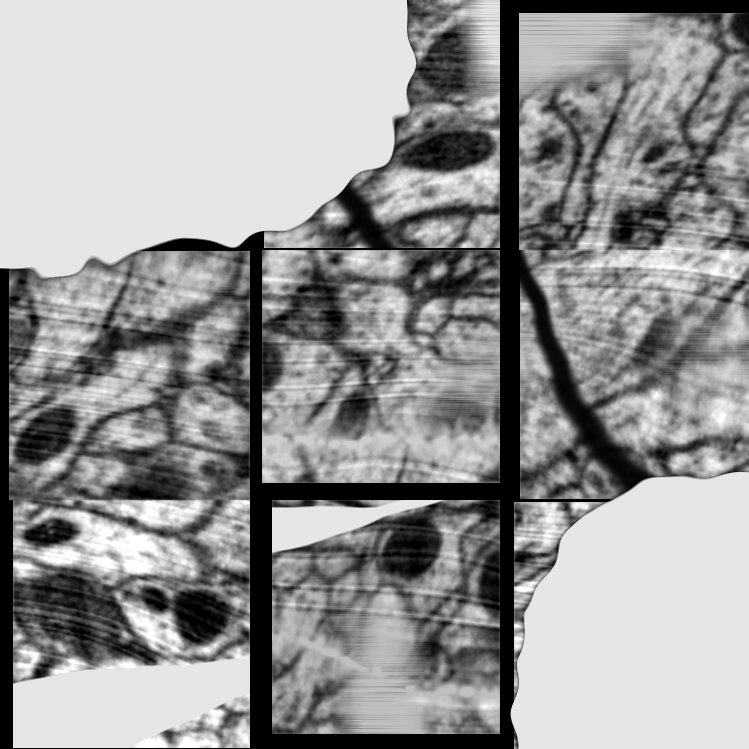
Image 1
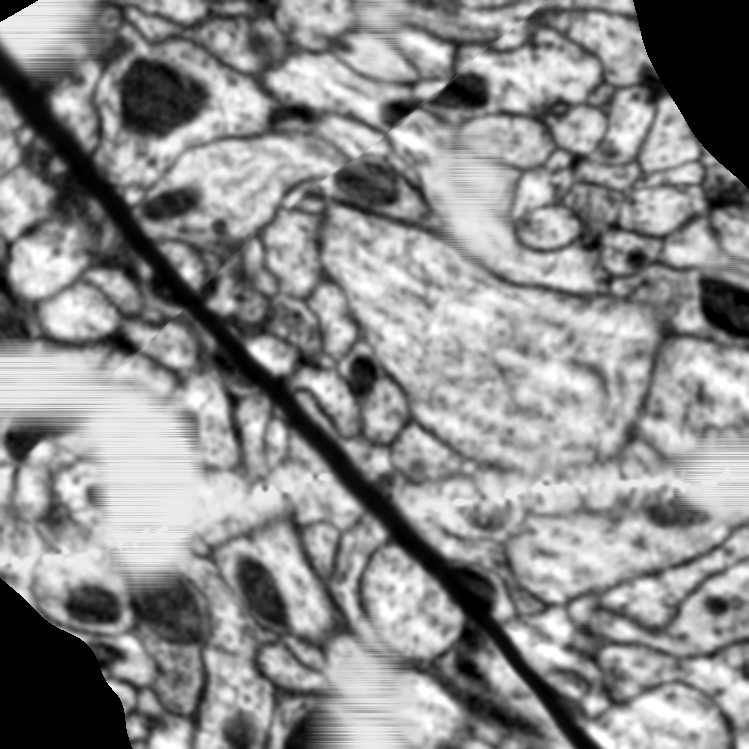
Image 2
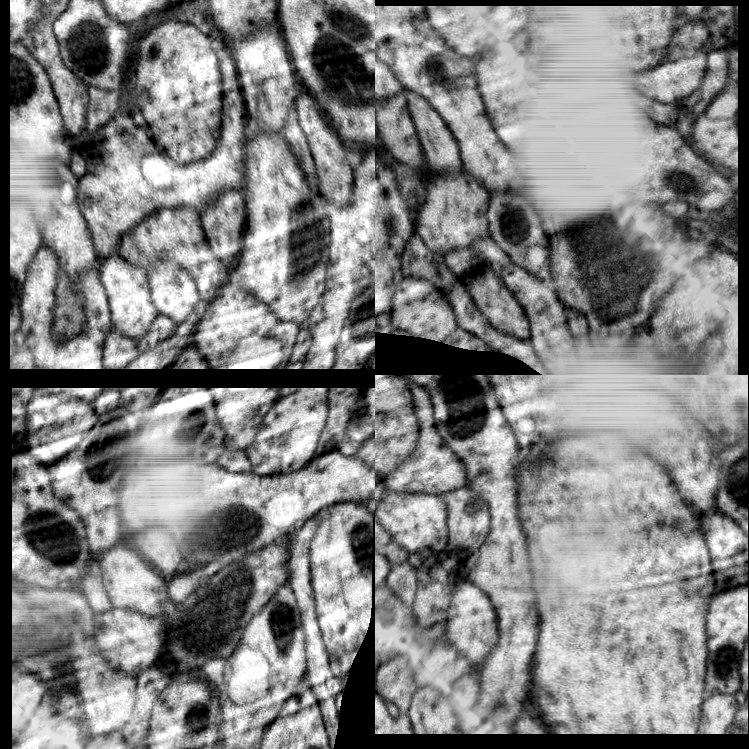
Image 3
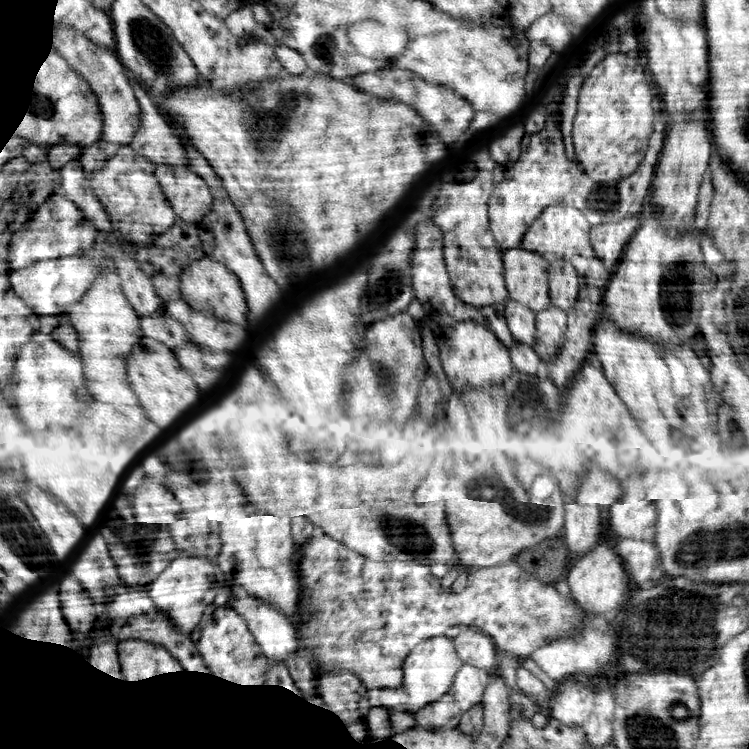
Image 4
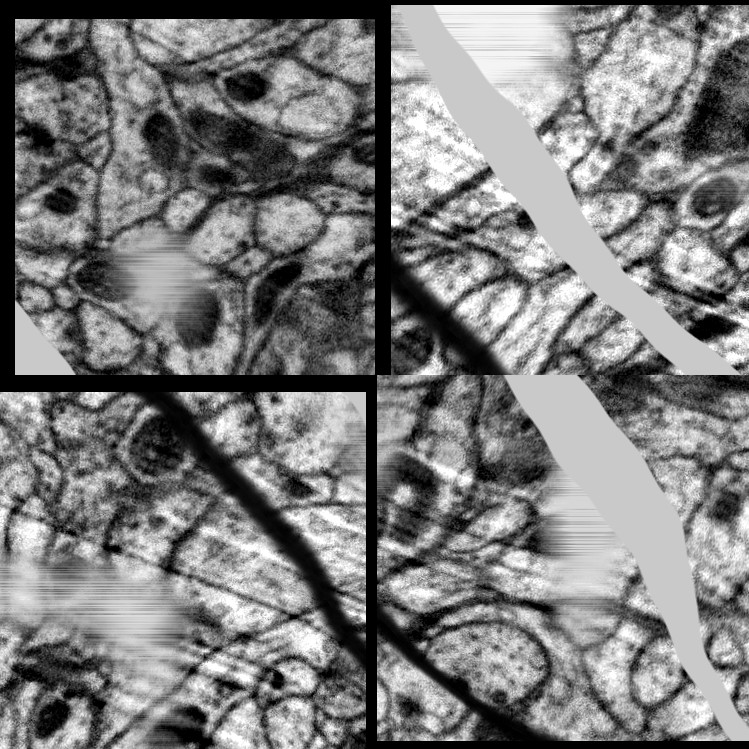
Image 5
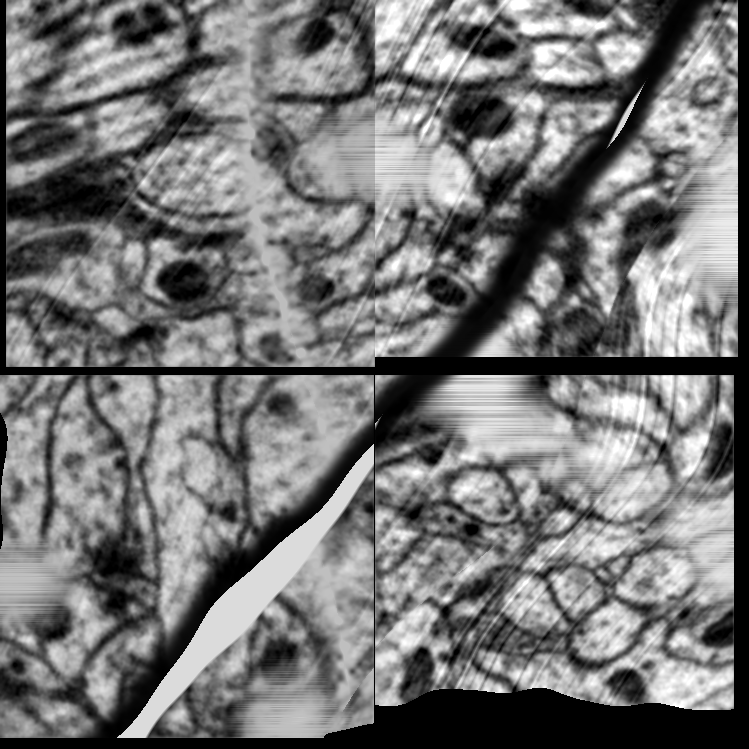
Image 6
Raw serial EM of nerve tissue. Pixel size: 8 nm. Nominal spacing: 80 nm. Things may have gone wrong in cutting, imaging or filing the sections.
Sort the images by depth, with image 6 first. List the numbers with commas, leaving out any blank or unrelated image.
6, 4, 1, 2, 3, 5

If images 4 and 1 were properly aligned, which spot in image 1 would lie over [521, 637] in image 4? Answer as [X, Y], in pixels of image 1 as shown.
[396, 295]

